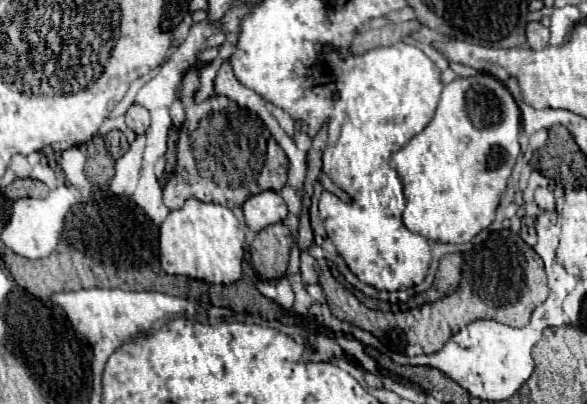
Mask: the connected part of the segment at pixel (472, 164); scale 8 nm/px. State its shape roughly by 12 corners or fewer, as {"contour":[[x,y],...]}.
{"contour":[[488,73],[444,85],[390,157],[404,225],[468,243],[494,221],[520,111]]}

